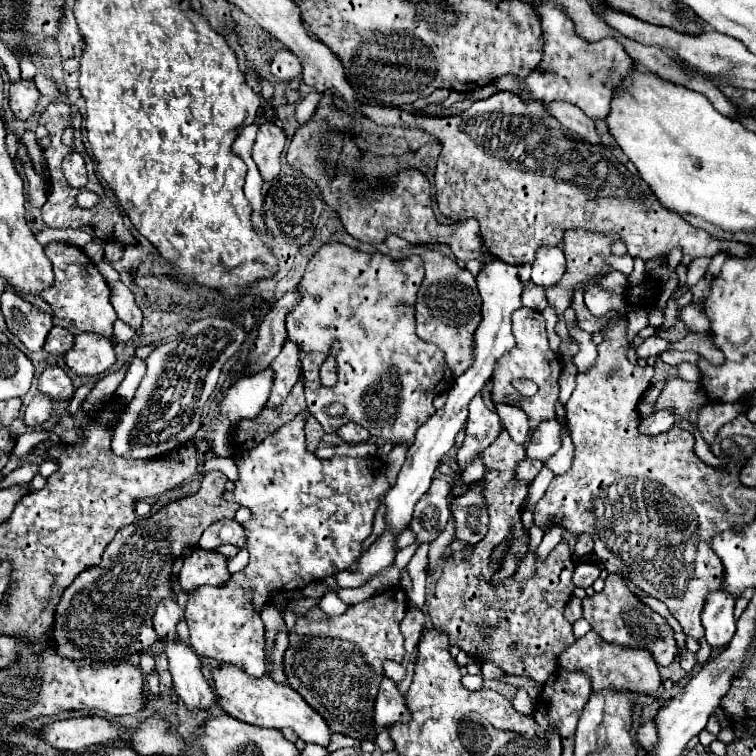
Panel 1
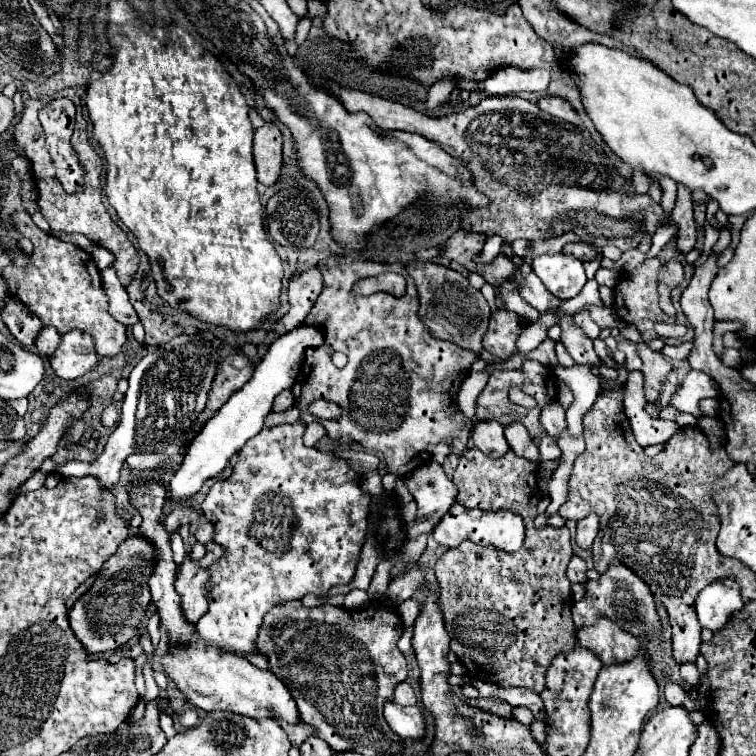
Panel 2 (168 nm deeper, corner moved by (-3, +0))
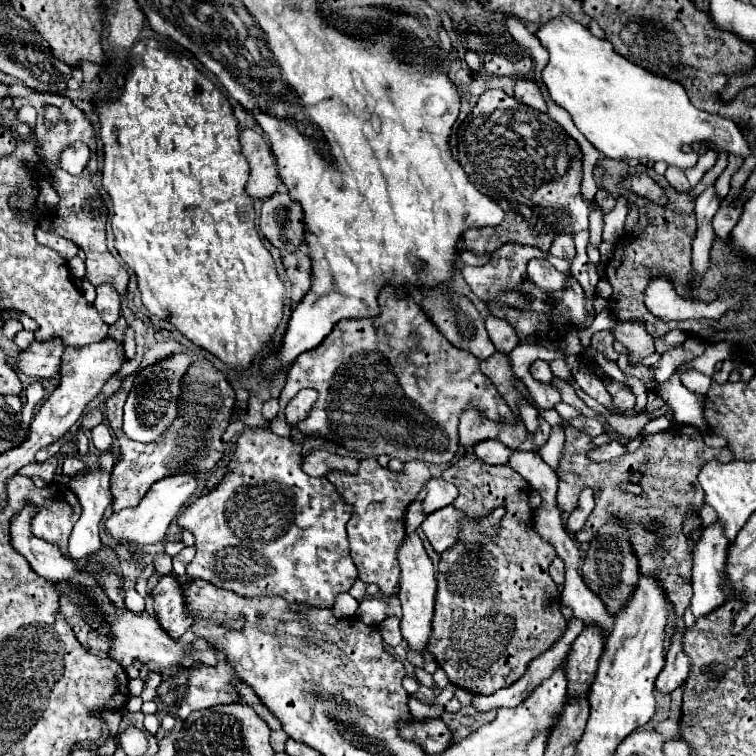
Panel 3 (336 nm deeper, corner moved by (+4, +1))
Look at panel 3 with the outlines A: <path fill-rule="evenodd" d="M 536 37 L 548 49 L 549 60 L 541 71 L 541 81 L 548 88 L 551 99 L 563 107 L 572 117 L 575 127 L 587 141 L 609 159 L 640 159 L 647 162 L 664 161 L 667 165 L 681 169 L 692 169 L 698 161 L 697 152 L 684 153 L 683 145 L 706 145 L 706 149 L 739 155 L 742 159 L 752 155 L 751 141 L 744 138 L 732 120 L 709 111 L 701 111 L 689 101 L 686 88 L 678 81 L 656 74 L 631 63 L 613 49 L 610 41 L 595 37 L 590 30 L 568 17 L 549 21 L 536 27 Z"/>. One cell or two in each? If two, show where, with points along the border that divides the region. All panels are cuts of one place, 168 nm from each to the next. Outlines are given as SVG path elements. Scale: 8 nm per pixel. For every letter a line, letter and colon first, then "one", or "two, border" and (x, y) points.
A: one

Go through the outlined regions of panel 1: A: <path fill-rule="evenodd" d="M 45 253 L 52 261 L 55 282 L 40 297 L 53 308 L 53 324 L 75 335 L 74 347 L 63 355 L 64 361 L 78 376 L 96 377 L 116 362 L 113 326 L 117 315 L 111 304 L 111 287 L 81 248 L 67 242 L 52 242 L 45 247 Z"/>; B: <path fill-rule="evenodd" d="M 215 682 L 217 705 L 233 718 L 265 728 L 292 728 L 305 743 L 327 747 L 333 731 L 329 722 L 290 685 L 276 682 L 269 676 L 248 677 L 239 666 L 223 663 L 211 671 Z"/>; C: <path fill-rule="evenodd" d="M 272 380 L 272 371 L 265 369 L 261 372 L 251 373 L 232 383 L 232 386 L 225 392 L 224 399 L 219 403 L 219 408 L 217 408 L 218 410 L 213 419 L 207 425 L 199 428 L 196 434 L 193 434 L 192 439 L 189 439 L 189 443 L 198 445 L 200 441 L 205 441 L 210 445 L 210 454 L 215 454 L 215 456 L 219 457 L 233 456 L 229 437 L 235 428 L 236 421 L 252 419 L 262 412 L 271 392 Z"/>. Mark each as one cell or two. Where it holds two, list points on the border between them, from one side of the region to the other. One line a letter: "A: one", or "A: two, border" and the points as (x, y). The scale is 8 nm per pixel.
A: two, border (75, 335), (82, 332), (94, 332), (112, 339)
B: one
C: one

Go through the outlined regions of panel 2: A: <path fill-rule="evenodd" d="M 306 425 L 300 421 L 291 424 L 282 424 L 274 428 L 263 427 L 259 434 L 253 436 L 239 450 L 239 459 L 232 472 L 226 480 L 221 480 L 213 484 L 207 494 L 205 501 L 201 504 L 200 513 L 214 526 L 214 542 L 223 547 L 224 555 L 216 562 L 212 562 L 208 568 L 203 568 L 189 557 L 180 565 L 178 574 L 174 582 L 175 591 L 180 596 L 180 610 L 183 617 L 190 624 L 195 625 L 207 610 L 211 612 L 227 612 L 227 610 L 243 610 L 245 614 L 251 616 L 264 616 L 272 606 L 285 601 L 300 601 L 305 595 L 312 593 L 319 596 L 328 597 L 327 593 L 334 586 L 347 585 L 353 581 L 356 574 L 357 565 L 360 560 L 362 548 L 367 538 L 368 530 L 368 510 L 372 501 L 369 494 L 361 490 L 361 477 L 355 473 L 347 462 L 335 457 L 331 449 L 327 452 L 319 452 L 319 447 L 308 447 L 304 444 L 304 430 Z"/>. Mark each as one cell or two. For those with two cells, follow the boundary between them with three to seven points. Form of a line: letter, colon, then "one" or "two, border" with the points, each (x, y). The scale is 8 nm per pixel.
A: two, border (207, 568), (208, 576), (205, 582), (207, 591), (205, 596), (208, 608)

